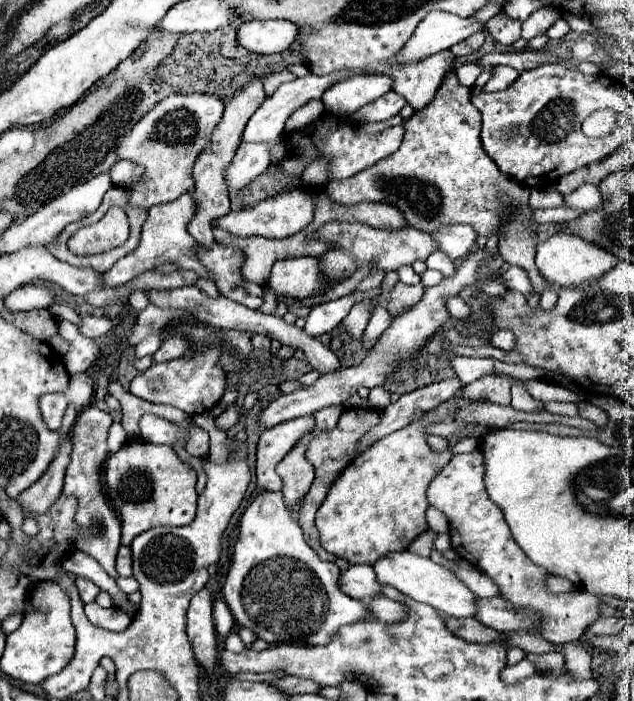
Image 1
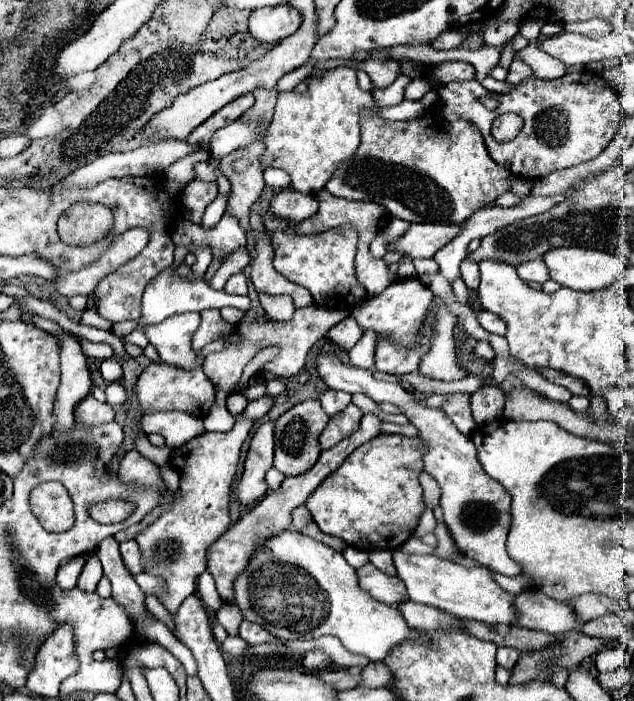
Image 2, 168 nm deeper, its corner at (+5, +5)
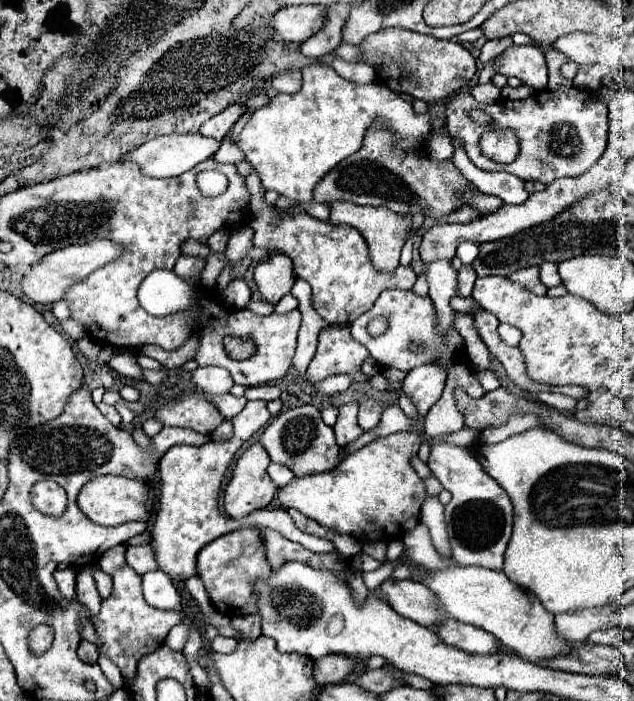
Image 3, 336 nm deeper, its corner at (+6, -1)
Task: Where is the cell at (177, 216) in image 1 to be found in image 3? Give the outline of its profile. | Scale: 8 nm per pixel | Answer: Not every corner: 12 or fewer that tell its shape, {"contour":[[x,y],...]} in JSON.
{"contour":[[110,240],[46,254],[22,278],[32,302],[64,298],[72,282],[116,260]]}

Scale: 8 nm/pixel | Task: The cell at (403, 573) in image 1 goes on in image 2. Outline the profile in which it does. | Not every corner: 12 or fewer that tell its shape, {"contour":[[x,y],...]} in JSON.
{"contour":[[393,552],[409,600],[513,624],[487,568]]}

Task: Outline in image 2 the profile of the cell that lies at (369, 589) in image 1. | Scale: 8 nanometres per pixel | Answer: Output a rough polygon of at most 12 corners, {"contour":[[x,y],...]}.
{"contour":[[373,564],[357,568],[361,590],[385,604],[405,598],[397,576],[379,572]]}

